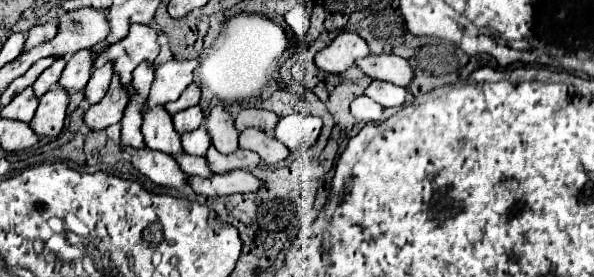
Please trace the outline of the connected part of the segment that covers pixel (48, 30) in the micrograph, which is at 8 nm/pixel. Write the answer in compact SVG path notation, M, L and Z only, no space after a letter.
M40 24L40 26L32 26L28 30L28 36L26 36L26 42L24 42L24 52L26 54L28 50L32 50L34 46L42 44L42 42L48 42L56 36L56 24Z

